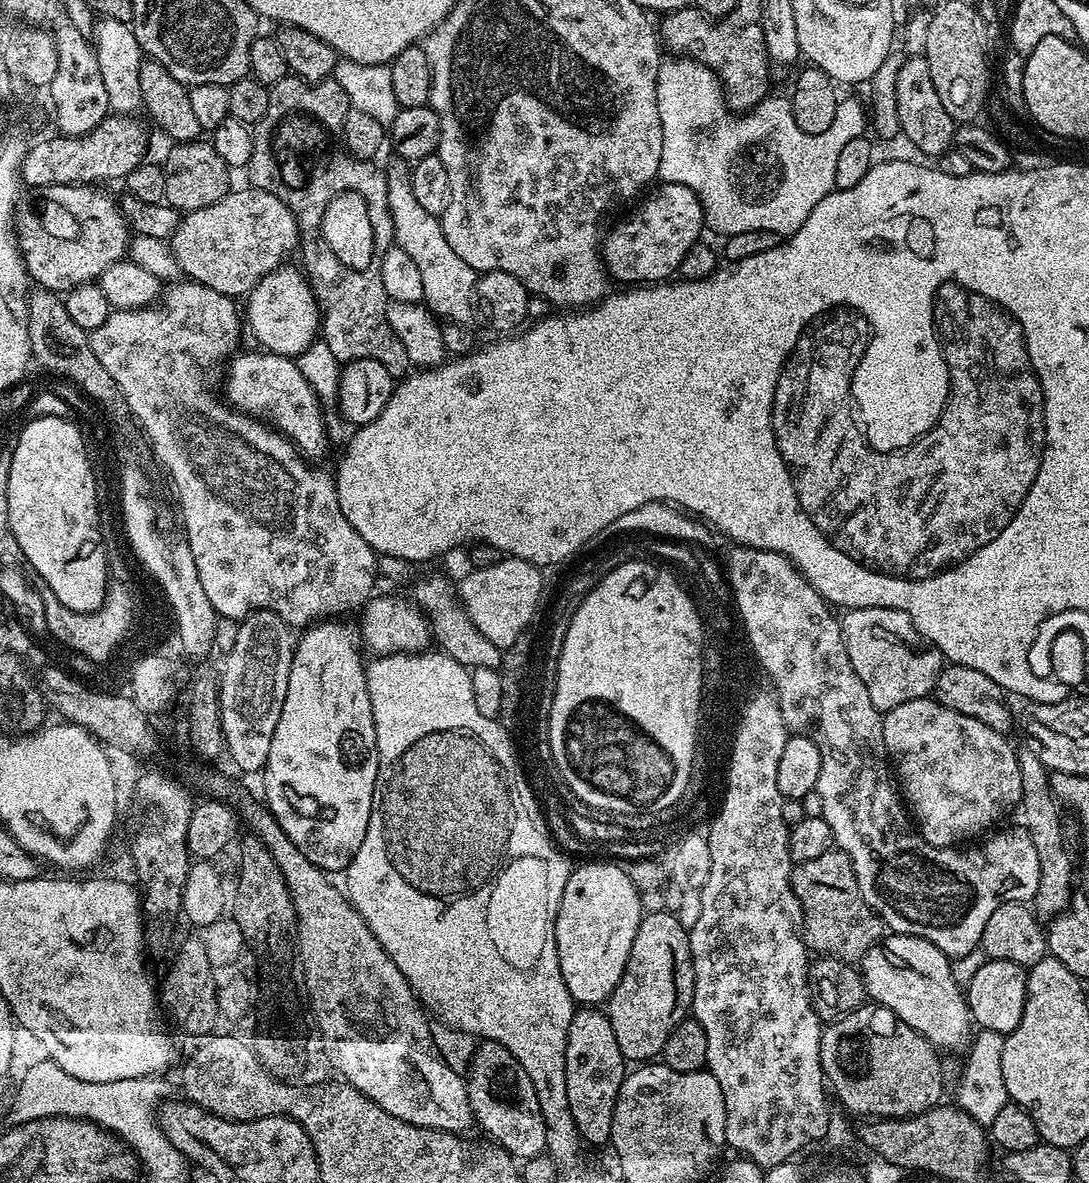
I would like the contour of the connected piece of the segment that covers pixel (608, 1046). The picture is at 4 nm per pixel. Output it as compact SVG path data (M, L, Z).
M584 1006L573 1011L570 1030L566 1034L566 1098L570 1102L570 1114L574 1114L576 1129L585 1145L607 1145L611 1141L616 1099L625 1075L626 1061L622 1050L618 1050L618 1038L614 1038L607 1015L596 1006Z

